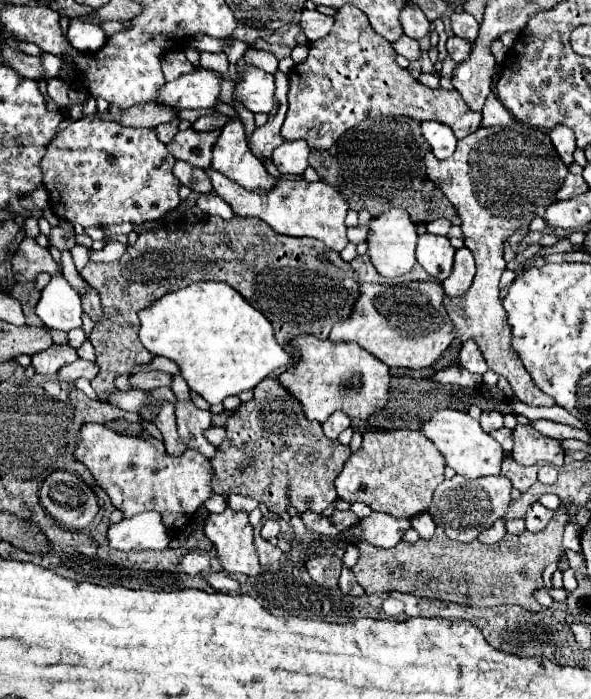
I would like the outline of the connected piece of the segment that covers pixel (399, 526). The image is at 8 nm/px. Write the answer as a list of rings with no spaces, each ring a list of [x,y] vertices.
[[[371,512],[365,520],[359,522],[357,528],[351,528],[349,532],[337,536],[337,542],[343,540],[365,540],[379,548],[395,546],[405,532],[411,528],[411,522],[407,518],[395,518],[385,512]]]

